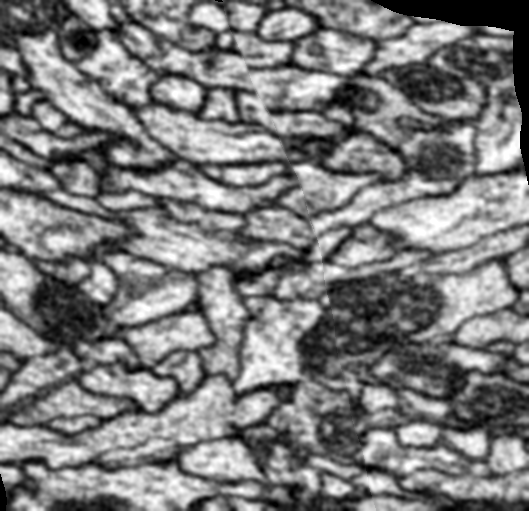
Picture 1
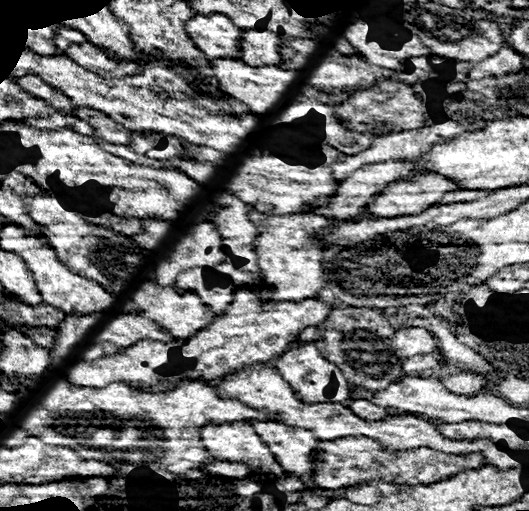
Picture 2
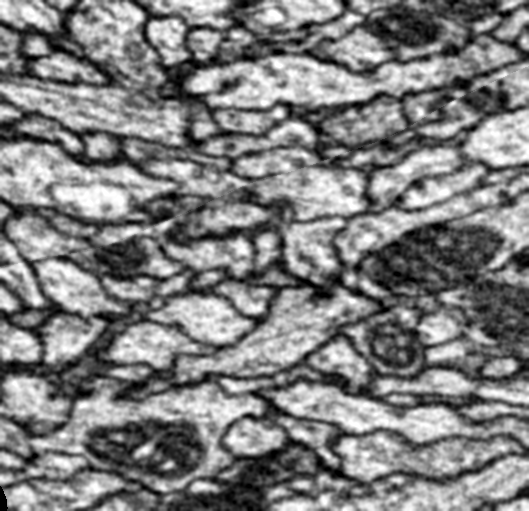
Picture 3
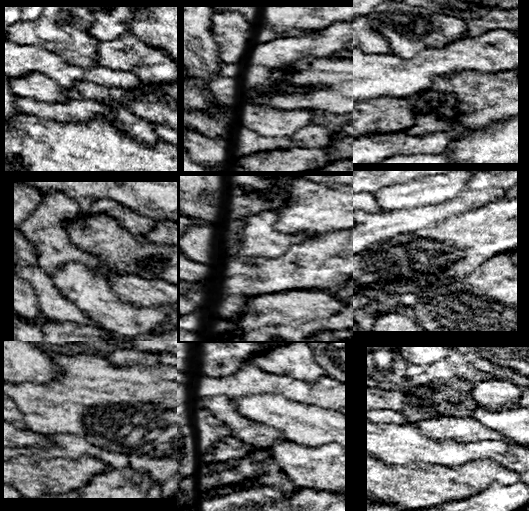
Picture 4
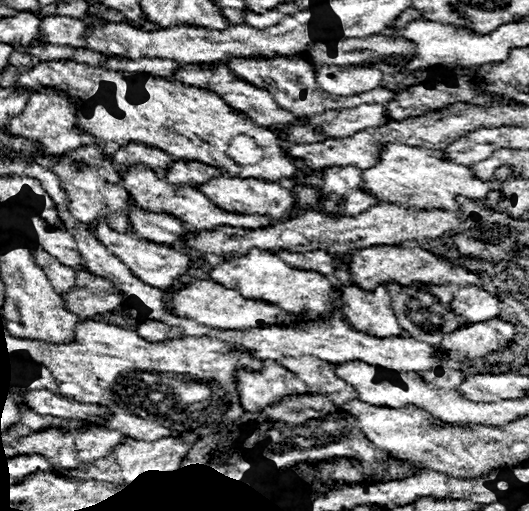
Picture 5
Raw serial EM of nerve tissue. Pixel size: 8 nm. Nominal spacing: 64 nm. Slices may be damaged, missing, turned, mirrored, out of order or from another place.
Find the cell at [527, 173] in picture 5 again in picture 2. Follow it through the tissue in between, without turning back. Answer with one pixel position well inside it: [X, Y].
[407, 196]

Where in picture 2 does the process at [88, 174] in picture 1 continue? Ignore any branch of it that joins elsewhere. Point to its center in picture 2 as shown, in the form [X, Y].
[106, 129]

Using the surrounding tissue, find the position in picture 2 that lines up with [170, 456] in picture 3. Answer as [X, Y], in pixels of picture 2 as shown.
[132, 443]

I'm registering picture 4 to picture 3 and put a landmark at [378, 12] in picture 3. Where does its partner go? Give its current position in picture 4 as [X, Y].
[390, 7]

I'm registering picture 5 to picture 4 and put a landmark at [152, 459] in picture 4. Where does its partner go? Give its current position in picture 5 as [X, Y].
[186, 431]

